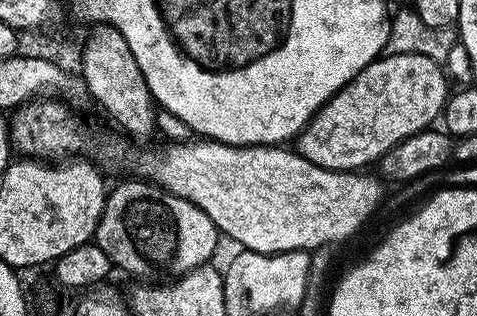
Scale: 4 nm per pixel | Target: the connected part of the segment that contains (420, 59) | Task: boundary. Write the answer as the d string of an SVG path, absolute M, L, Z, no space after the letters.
M421 53L382 55L373 61L359 75L352 77L334 97L321 108L301 134L295 138L296 152L311 163L328 169L342 171L361 171L372 163L380 162L391 147L403 143L411 135L430 128L433 121L445 112L445 103L449 100L451 81L442 62L428 58Z

